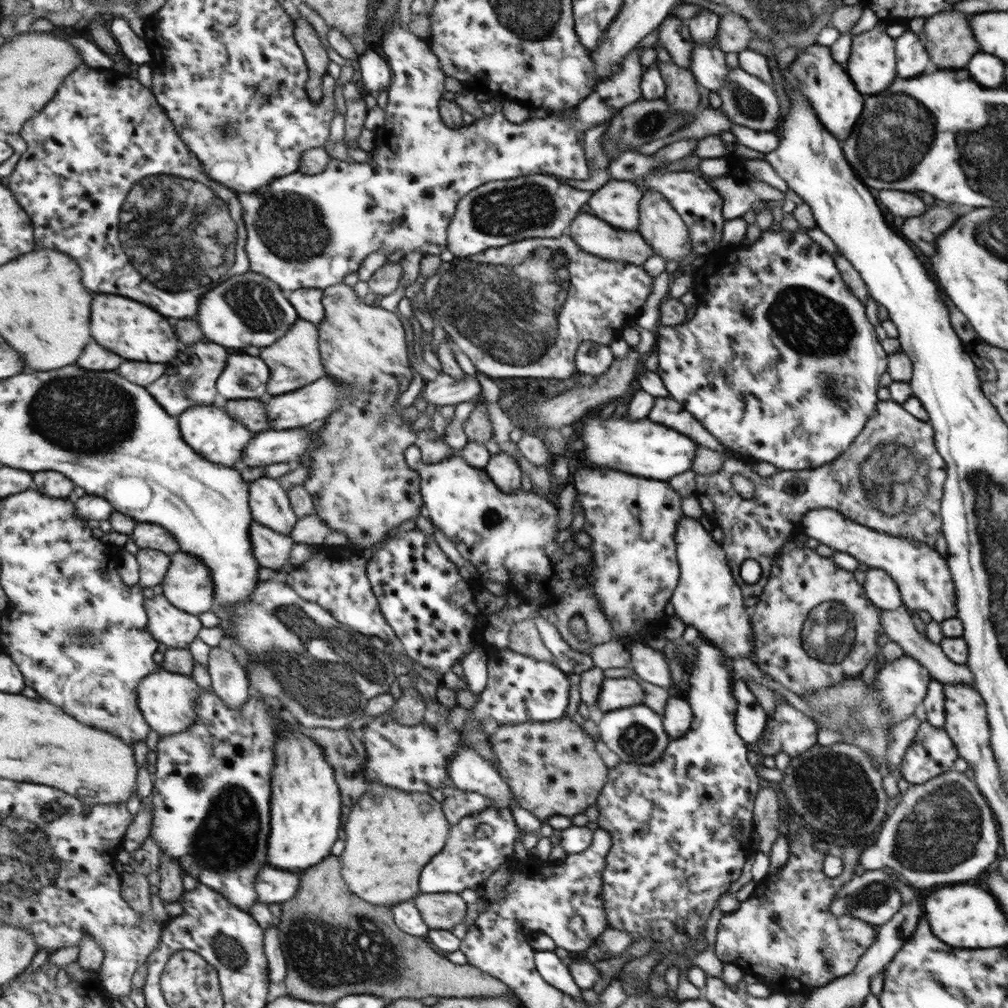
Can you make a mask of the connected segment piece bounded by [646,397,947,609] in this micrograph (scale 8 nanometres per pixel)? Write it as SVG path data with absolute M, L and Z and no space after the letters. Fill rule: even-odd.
M655 397L654 406L646 418L723 454L724 462L717 472L695 474L694 496L703 515L722 533L720 545L734 581L741 588L742 601L749 609L758 604L757 599L768 579L773 558L795 535L809 510L830 508L839 511L851 522L861 523L881 534L911 538L921 544L935 546L941 526L942 486L946 480L947 466L937 451L928 422L917 420L895 402L879 402L879 414L871 418L871 426L867 426L867 430L859 434L859 442L855 442L847 454L835 458L835 462L817 469L777 470L768 477L755 474L746 459L725 449L673 398ZM732 474L740 474L753 483L751 498L742 498L731 487ZM747 558L755 560L760 566L759 578L752 584L745 583L739 577L739 566Z

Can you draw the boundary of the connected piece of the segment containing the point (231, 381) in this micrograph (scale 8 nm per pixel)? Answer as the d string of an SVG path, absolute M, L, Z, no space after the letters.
M233 354L229 358L229 366L219 378L219 396L225 396L225 401L233 398L262 399L268 396L271 373L270 366L261 358L249 354Z

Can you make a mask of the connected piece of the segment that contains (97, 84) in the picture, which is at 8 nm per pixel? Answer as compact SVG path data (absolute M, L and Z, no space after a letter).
M79 65L62 82L54 100L42 112L37 113L35 117L26 122L20 135L28 142L28 149L21 155L15 169L8 177L8 186L16 194L15 198L18 198L22 208L31 215L37 248L60 250L77 259L83 267L83 282L87 282L89 290L105 292L105 294L123 294L127 298L135 298L137 302L147 302L147 306L159 310L161 314L167 314L167 318L193 318L199 314L201 296L205 292L209 292L209 286L197 287L217 280L221 276L219 272L222 272L223 266L224 272L226 272L223 275L227 275L223 276L223 282L233 276L251 271L250 256L247 252L248 229L244 220L243 205L238 198L239 195L231 187L223 186L223 183L212 179L204 171L202 160L180 137L175 123L161 106L153 90L143 86L138 78L131 78L112 68Z

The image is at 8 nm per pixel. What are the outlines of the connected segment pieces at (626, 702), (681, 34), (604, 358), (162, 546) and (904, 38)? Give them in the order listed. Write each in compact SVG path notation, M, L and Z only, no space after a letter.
M607 678L602 682L598 694L598 708L601 712L642 704L643 689L631 678Z
M666 17L658 25L657 41L669 53L673 64L688 68L693 50L693 40L684 21L677 17Z
M585 339L576 348L574 365L580 373L599 376L609 368L614 359L608 345L603 346Z
M138 523L137 529L129 536L141 549L152 548L174 554L180 551L177 540L167 530L151 523Z
M906 29L903 34L899 35L899 38L895 38L895 42L899 46L899 58L897 58L899 76L913 78L921 74L927 62L930 62L930 56L926 54L926 50L923 50L921 42L917 40L913 31L909 32L909 29Z

